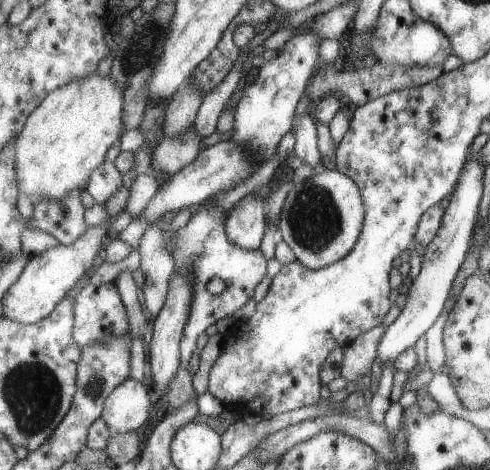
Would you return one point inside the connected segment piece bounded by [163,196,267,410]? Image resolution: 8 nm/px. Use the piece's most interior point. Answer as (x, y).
(226, 276)

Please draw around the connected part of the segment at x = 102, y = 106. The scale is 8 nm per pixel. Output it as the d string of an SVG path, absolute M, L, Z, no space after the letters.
M95 72L93 76L87 76L87 78L81 78L81 80L75 80L71 84L67 84L63 88L57 88L51 92L49 96L30 114L27 119L26 127L23 129L21 135L17 137L15 142L15 160L17 160L17 180L19 180L19 192L25 194L32 201L36 201L37 198L49 198L49 200L61 200L65 198L69 192L73 190L83 190L85 184L90 182L91 175L94 170L105 162L105 156L107 156L107 150L113 146L115 141L119 141L123 132L123 102L125 102L125 94L123 94L123 88L113 80L113 76L99 76L99 72Z

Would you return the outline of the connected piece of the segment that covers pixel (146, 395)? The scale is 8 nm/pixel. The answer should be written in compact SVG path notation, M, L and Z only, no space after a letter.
M134 379L120 384L104 404L103 420L114 434L139 430L151 416L152 387Z

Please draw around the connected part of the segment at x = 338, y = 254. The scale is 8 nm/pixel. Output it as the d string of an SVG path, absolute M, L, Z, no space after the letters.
M322 169L291 189L279 220L279 238L287 241L298 260L311 270L325 268L351 254L362 235L365 216L359 185L342 171Z

